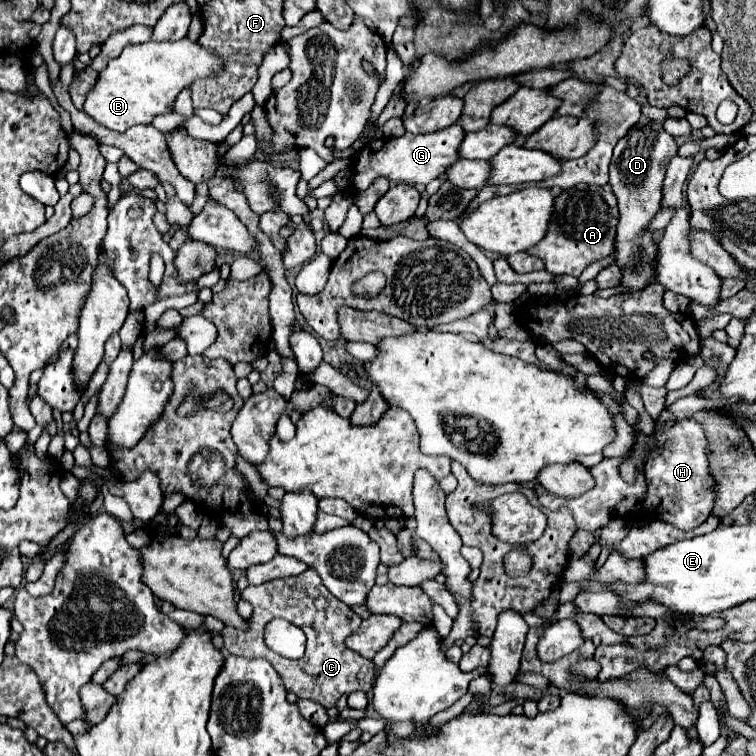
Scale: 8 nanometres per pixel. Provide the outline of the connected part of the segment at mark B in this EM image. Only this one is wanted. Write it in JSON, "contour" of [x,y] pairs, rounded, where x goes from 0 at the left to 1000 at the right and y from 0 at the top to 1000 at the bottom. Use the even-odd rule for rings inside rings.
{"contour":[[[239,50],[231,56],[192,56],[168,61],[157,77],[147,79],[123,119],[115,124],[112,148],[152,175],[165,175],[179,164],[200,164],[205,153],[229,148],[229,138],[239,119],[261,106],[292,98],[295,79],[290,69],[266,63],[263,56]]]}

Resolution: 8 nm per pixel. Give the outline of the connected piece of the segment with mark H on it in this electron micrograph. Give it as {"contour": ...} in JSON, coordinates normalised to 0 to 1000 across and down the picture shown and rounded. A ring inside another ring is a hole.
{"contour":[[[903,553],[882,571],[869,574],[869,582],[874,590],[856,608],[848,611],[843,624],[843,638],[837,643],[827,640],[824,632],[819,630],[816,619],[824,611],[824,606],[808,606],[782,619],[782,627],[790,640],[769,659],[747,661],[731,653],[718,653],[713,656],[716,667],[726,675],[750,669],[753,677],[758,677],[763,698],[779,704],[798,698],[808,688],[808,677],[811,683],[827,683],[829,677],[829,685],[835,685],[837,680],[840,685],[856,683],[856,685],[877,688],[901,701],[914,701],[930,693],[948,661],[948,651],[943,646],[946,635],[938,622],[938,590],[935,590],[933,569],[919,556]]]}

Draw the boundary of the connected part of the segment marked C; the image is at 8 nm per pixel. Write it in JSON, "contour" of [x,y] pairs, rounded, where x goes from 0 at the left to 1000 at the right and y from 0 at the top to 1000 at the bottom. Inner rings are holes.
{"contour":[[[409,751],[396,762],[356,767],[345,775],[327,775],[319,783],[319,791],[335,802],[335,812],[332,817],[327,817],[327,833],[313,833],[303,828],[295,831],[292,844],[303,865],[324,870],[353,870],[369,889],[382,915],[390,915],[396,923],[414,926],[427,937],[440,937],[454,918],[462,918],[467,913],[488,915],[493,910],[493,876],[483,873],[464,857],[456,857],[456,847],[478,828],[480,820],[425,772],[419,757]],[[361,817],[377,817],[403,836],[406,860],[401,870],[382,873],[351,854],[348,828]]]}

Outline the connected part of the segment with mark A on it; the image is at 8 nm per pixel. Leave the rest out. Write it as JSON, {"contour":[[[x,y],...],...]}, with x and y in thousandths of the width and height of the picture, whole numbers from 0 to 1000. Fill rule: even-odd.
{"contour":[[[763,243],[737,259],[726,307],[700,331],[700,336],[718,341],[721,357],[729,362],[766,365],[779,349],[798,344],[811,333],[816,291],[816,265],[806,249]]]}

